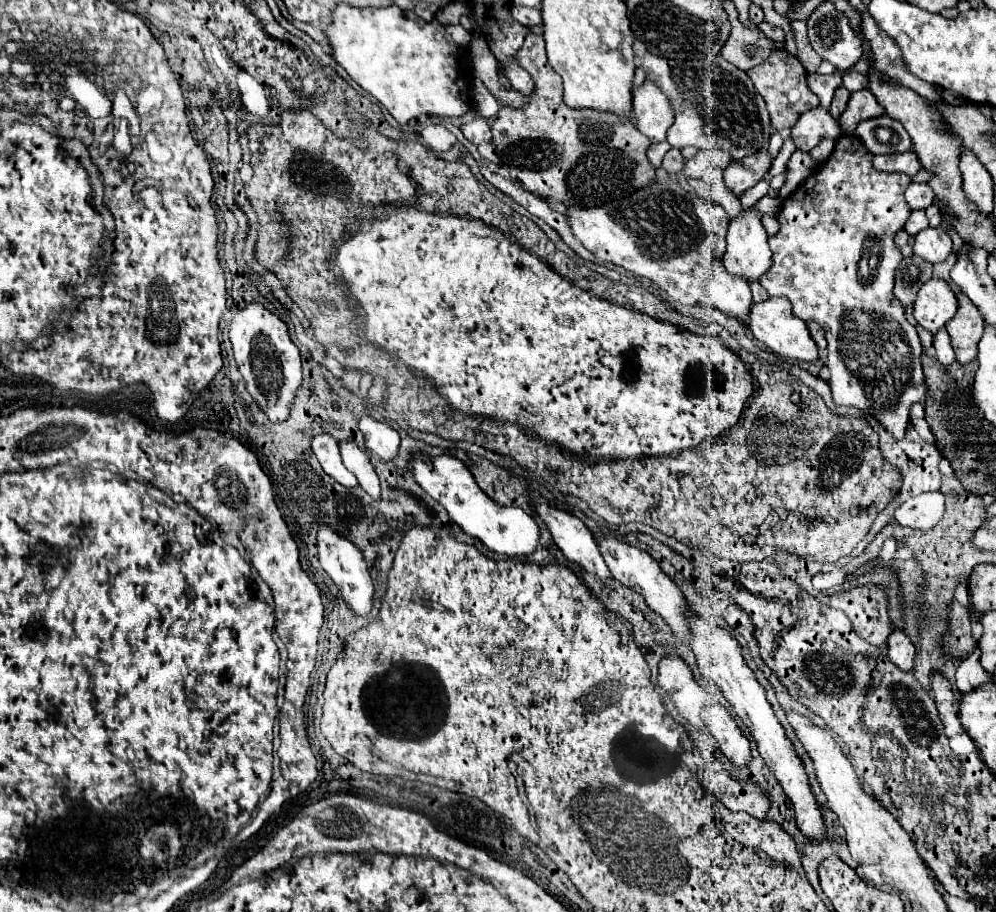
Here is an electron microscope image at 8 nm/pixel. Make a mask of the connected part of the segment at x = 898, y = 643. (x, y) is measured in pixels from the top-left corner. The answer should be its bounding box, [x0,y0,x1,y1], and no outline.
[887,631,915,671]

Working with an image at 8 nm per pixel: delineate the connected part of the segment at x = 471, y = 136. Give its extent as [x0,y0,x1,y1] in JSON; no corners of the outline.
[461,117,491,145]

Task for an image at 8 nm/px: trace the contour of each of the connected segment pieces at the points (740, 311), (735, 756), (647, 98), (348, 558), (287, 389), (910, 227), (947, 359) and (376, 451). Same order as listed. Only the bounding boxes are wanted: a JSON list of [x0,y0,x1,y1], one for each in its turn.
[[701,261,753,323],[703,703,751,769],[633,81,673,141],[317,527,375,615],[229,303,303,423],[905,211,929,235],[933,329,955,365],[359,415,399,463]]

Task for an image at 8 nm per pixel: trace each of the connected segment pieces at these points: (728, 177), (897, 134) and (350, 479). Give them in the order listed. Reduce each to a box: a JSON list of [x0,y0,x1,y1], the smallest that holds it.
[[723,151,771,197],[855,115,911,155],[311,433,357,487]]

